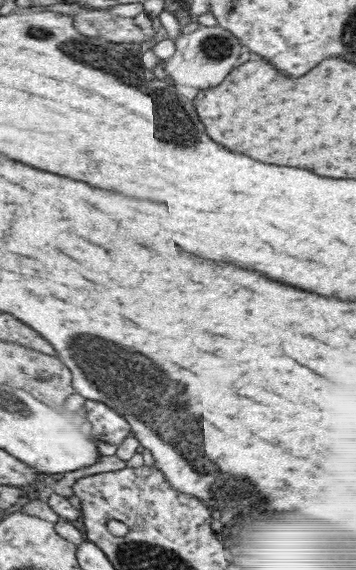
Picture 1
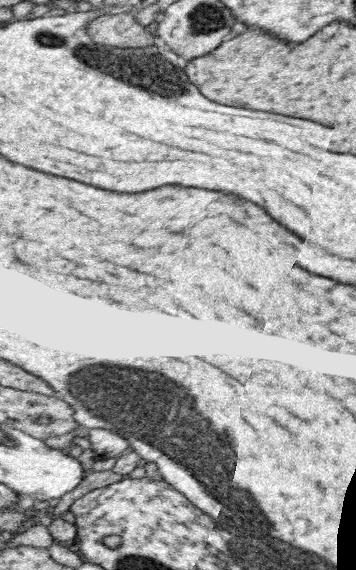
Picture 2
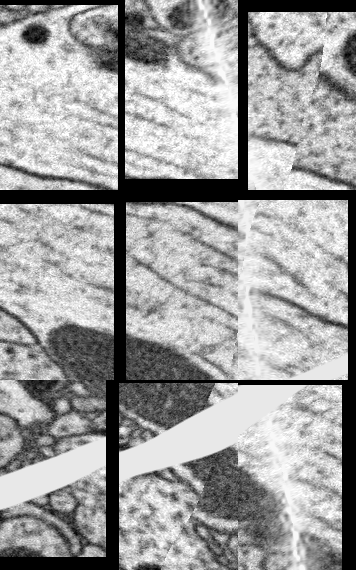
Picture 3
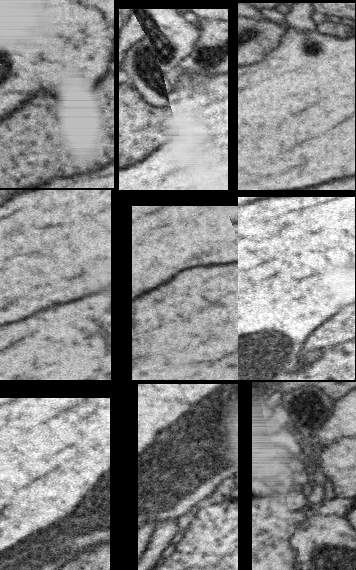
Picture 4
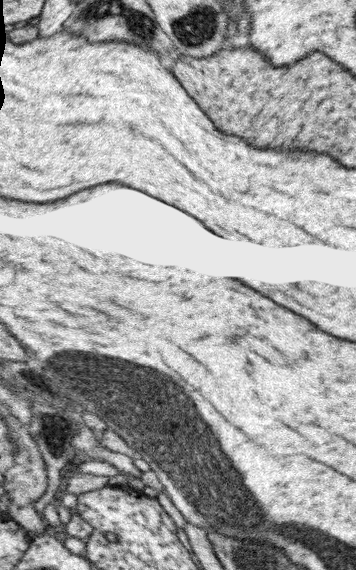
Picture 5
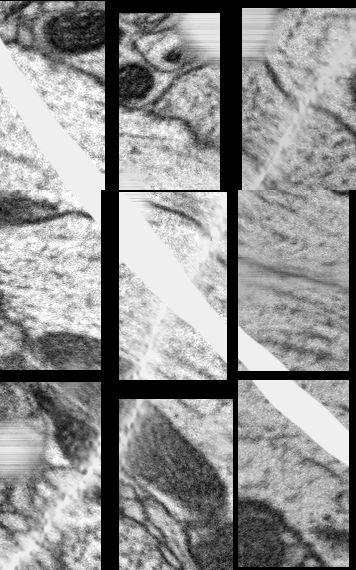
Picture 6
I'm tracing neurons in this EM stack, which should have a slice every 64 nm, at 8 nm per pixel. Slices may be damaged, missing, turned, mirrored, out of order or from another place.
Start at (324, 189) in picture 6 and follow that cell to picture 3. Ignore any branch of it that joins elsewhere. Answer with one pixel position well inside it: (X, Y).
(318, 128)

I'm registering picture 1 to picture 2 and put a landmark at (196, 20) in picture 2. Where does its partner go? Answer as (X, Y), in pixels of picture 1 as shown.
(202, 51)

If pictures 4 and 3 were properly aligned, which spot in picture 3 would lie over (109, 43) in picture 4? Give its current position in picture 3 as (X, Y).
(255, 20)

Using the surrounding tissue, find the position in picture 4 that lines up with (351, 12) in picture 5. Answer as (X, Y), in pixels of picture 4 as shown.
(12, 61)

